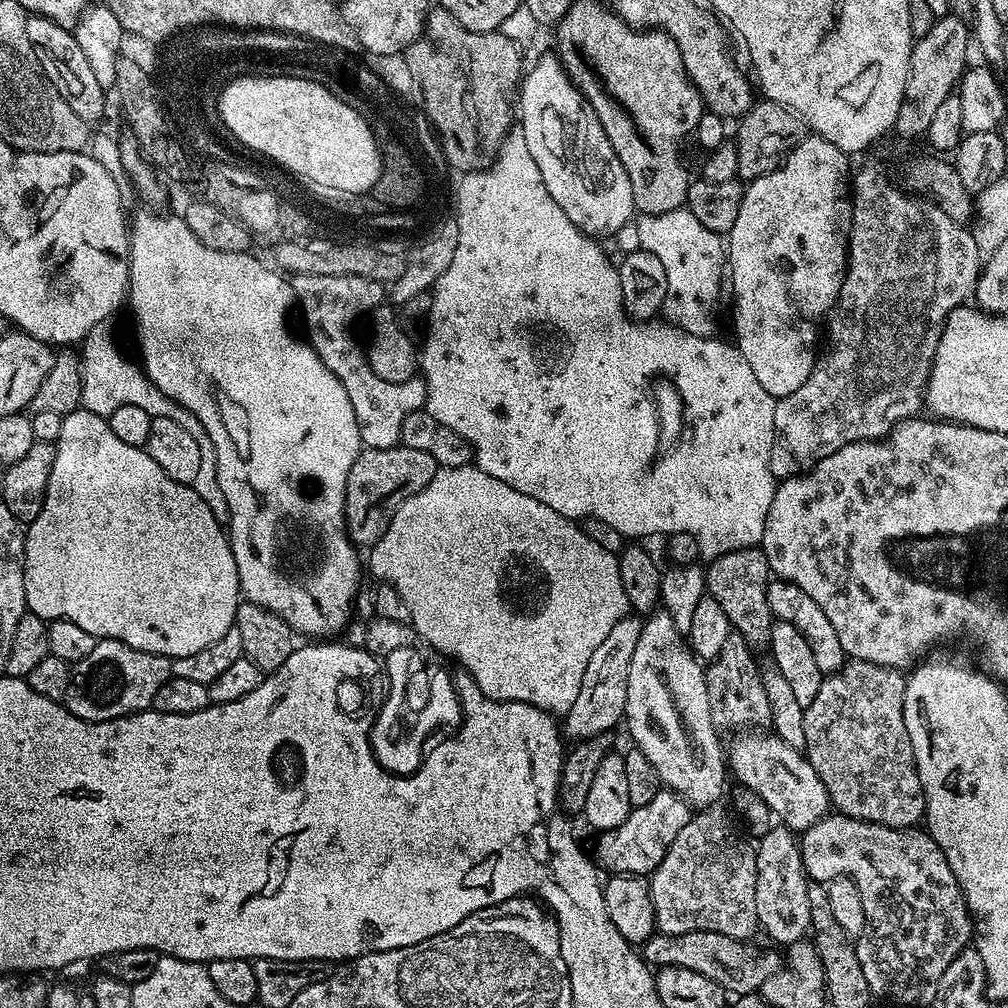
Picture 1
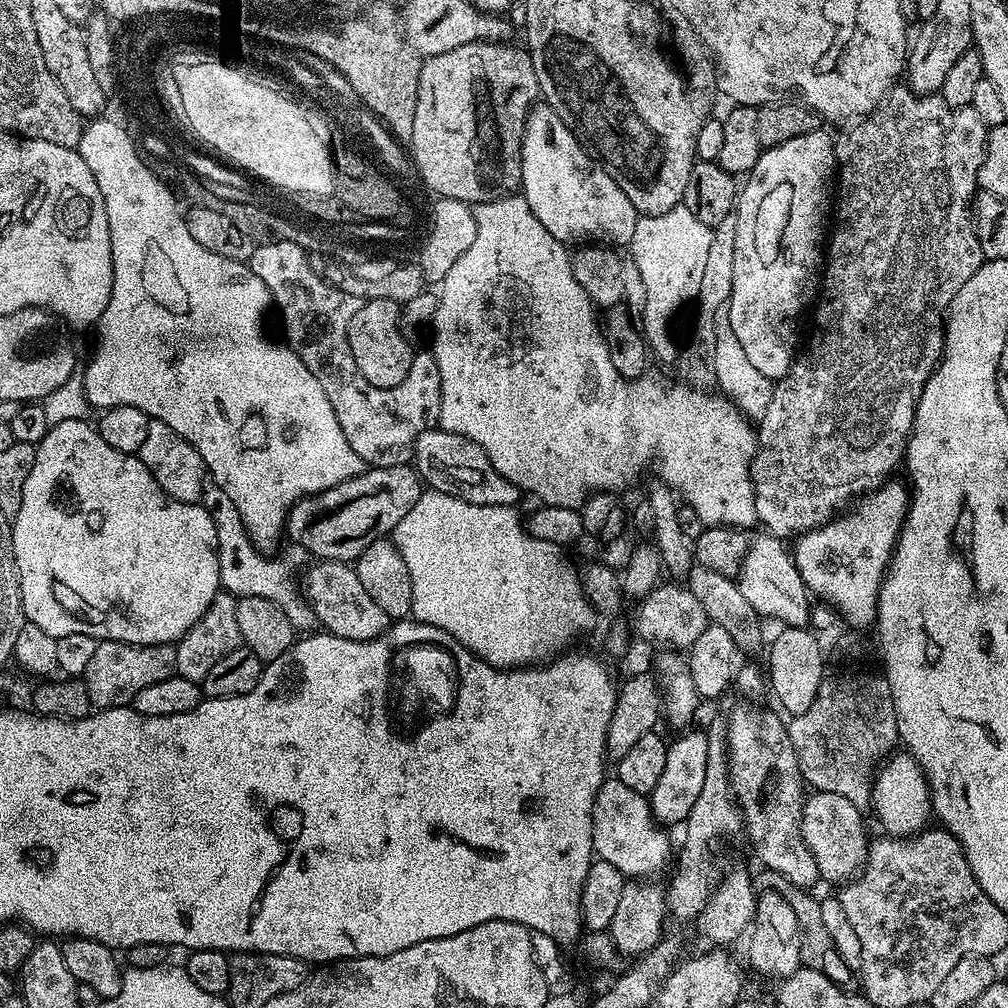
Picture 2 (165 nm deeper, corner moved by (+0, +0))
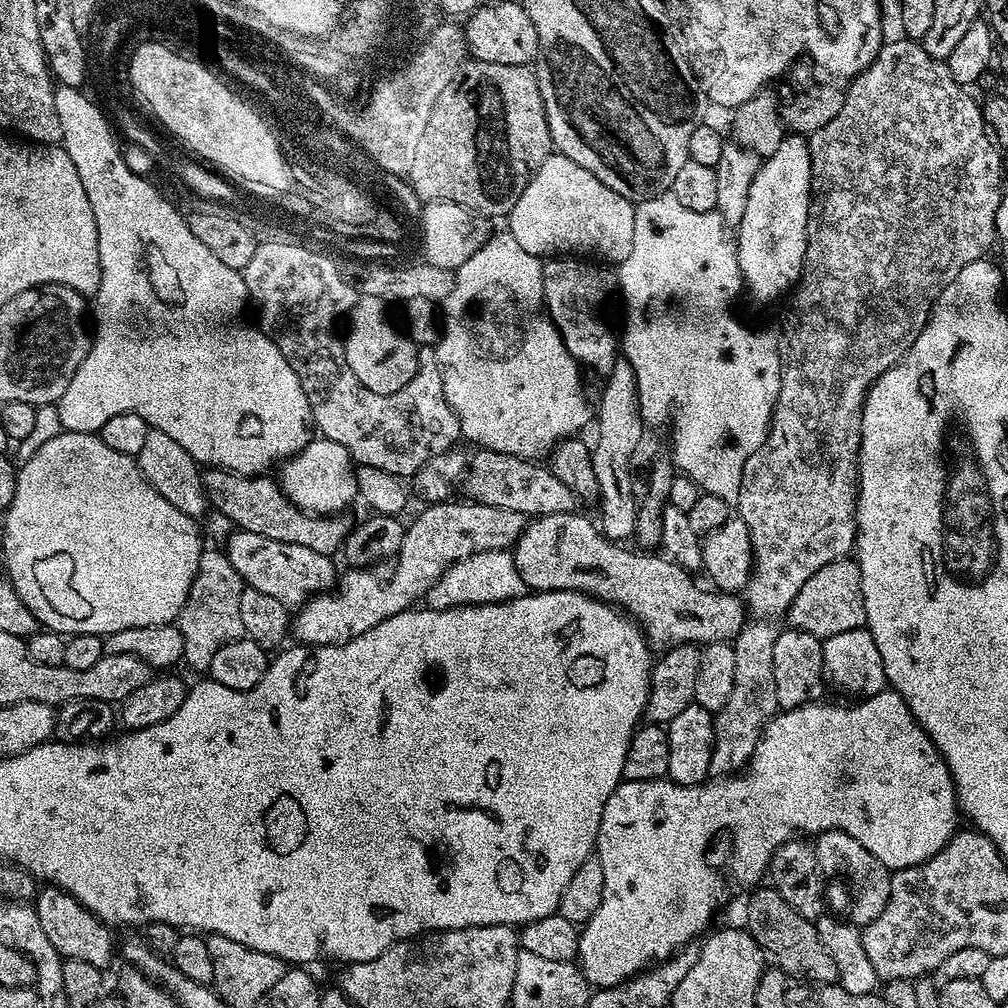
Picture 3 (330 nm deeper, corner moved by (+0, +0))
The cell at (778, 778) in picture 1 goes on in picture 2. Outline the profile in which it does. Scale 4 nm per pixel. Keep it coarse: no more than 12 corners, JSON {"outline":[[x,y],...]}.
{"outline":[[813,791],[800,819],[820,880],[843,885],[868,861],[861,809]]}

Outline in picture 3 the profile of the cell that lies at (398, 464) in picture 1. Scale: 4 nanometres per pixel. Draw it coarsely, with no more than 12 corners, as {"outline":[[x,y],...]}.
{"outline":[[203,473],[204,495],[239,530],[332,556],[340,514],[305,514],[267,475]]}

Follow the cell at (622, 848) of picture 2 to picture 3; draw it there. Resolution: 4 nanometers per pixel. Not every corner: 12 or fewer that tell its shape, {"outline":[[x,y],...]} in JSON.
{"outline":[[898,693],[777,711],[746,774],[624,780],[602,810],[597,989],[842,830],[889,870],[958,831]]}

